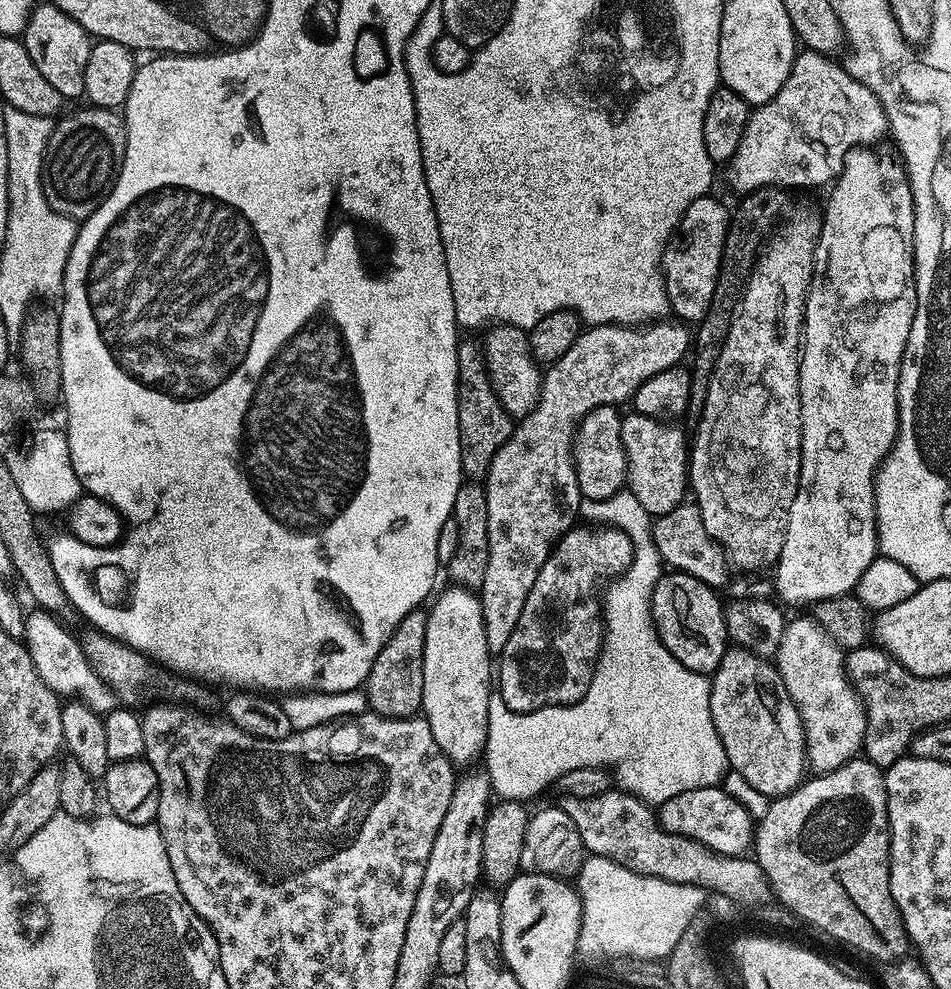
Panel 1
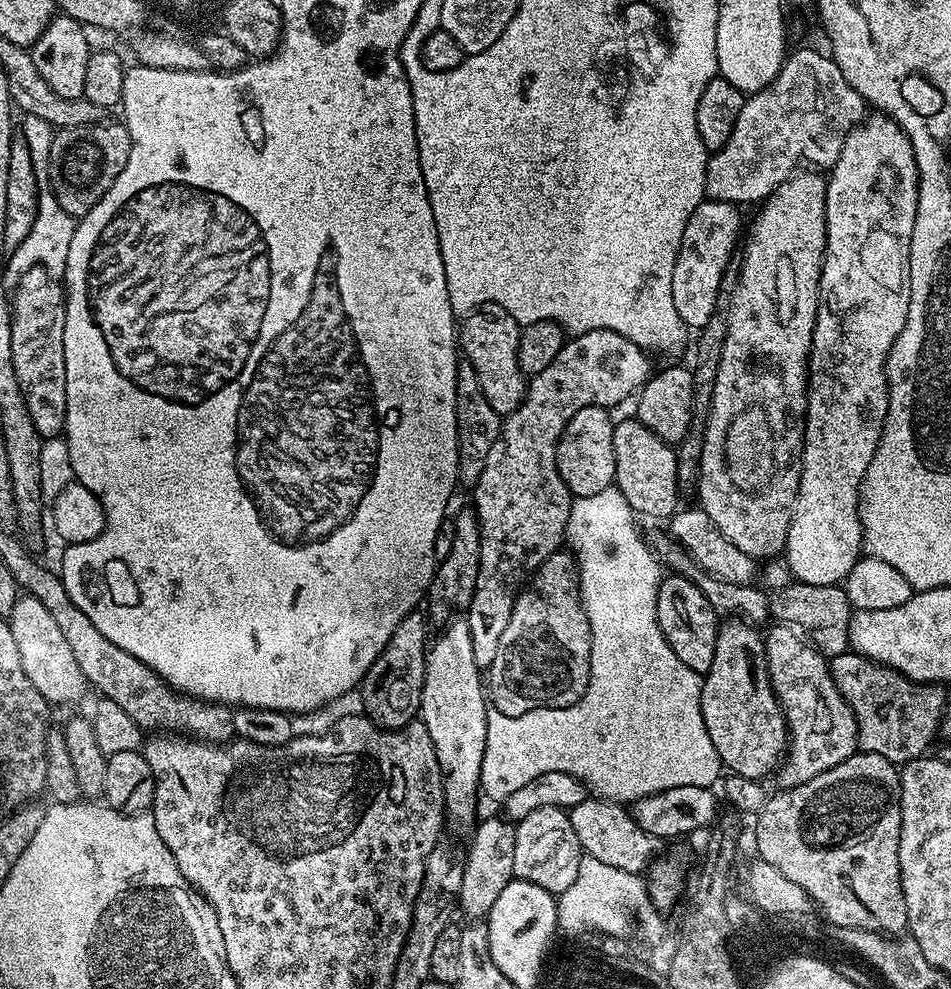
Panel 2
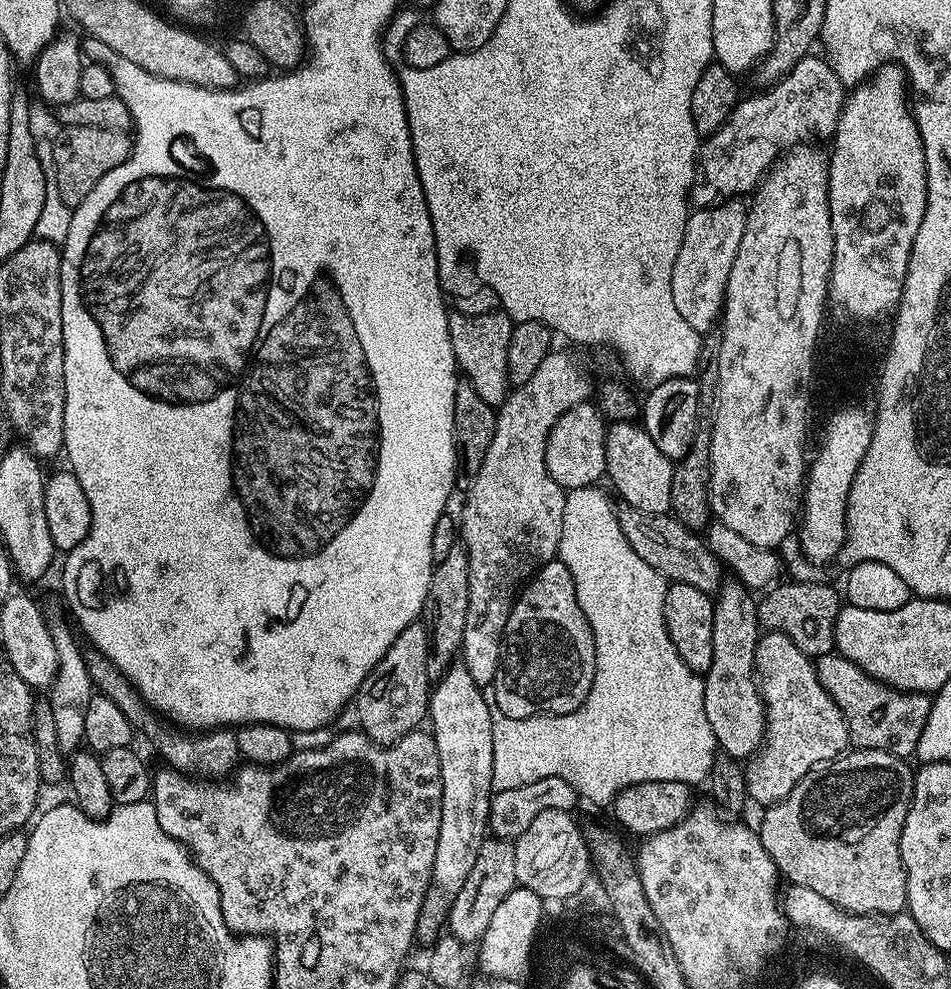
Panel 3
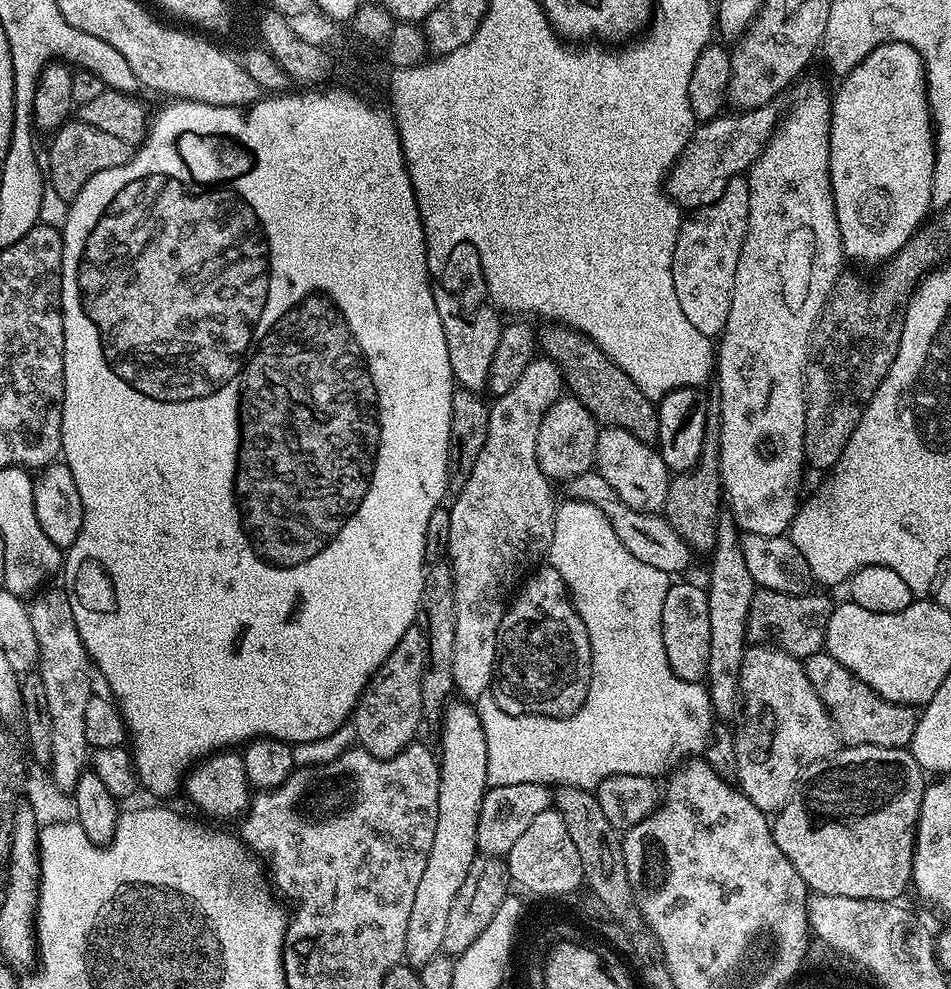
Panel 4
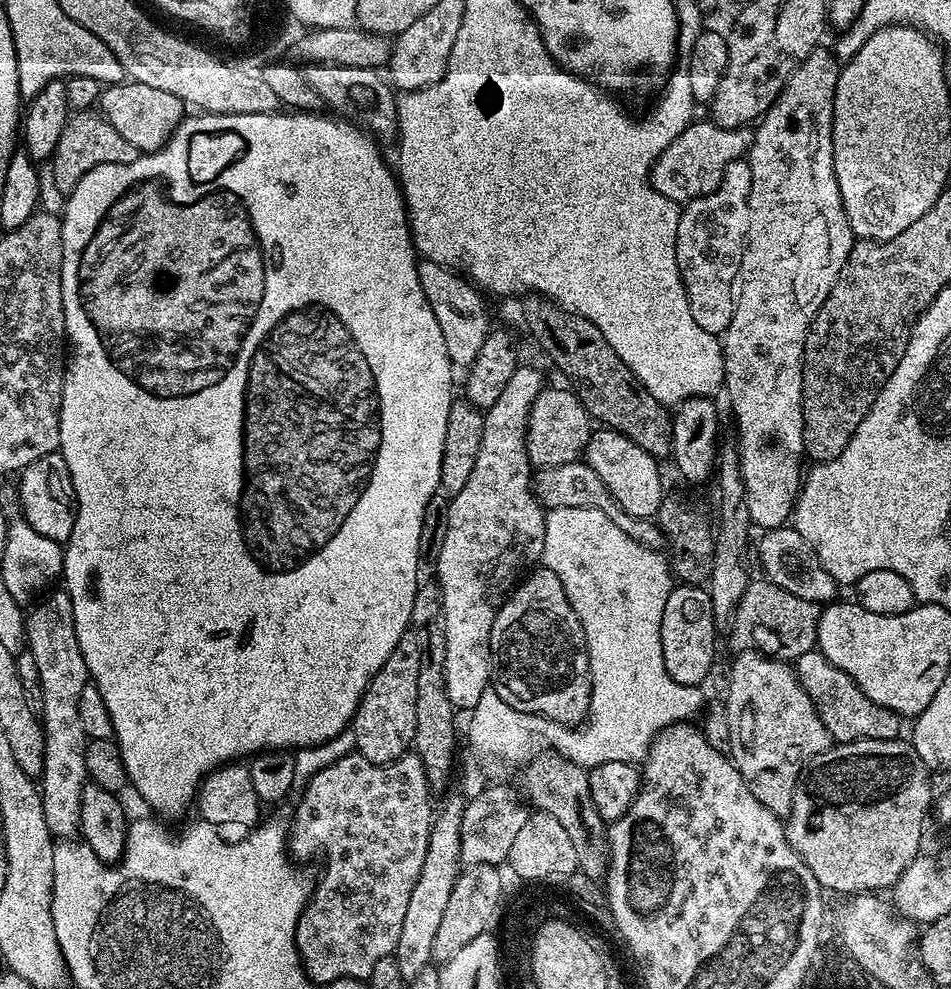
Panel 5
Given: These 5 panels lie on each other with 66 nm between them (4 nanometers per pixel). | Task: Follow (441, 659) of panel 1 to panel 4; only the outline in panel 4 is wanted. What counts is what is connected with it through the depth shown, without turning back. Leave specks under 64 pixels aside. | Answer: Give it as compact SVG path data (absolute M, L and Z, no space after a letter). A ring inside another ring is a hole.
M449 703L438 724L438 827L434 830L434 846L430 846L430 858L426 858L426 870L418 881L418 891L410 906L409 925L406 926L404 960L417 970L425 966L430 958L444 952L442 937L446 934L450 909L478 855L478 814L482 810L484 793L490 787L486 774L486 734L482 730L480 713L471 703L459 703Z

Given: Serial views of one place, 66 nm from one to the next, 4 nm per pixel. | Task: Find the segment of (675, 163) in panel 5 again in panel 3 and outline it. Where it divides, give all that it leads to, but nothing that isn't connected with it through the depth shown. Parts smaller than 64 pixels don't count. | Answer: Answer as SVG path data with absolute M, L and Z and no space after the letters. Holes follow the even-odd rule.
M816 54L803 56L792 72L785 74L771 88L757 93L757 96L745 95L733 108L727 122L701 143L698 153L698 179L693 183L690 193L691 203L696 208L712 208L726 200L747 197L759 188L760 181L771 172L773 164L785 152L797 147L801 142L811 141L811 136L835 136L836 123L846 99L844 83L838 78L838 74L834 74L828 61Z

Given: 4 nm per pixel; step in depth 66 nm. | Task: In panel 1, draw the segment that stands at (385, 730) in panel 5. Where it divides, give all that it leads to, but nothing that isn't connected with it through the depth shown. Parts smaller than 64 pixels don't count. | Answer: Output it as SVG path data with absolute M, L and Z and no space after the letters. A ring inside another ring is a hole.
M423 607L416 608L390 634L388 641L382 646L378 658L374 658L374 666L366 681L368 707L379 716L390 718L406 718L415 716L421 711L422 702L422 654L426 646L427 611Z

